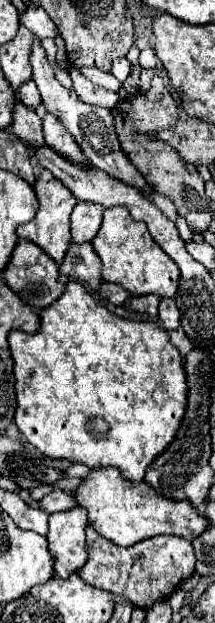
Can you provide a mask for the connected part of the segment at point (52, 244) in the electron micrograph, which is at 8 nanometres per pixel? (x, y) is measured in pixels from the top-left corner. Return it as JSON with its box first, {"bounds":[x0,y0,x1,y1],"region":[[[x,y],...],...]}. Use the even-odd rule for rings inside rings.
{"bounds":[17,169,77,265],"region":[[[43,169],[35,181],[35,191],[37,191],[37,197],[39,197],[39,203],[41,203],[41,209],[37,211],[37,215],[25,223],[25,225],[19,225],[17,227],[17,235],[23,237],[23,239],[29,239],[33,241],[35,245],[39,245],[57,265],[63,261],[65,257],[65,251],[71,243],[71,233],[69,233],[69,215],[77,203],[77,199],[73,197],[73,193],[69,193],[69,189],[57,179],[53,177],[53,173],[49,173],[47,169]]]}

